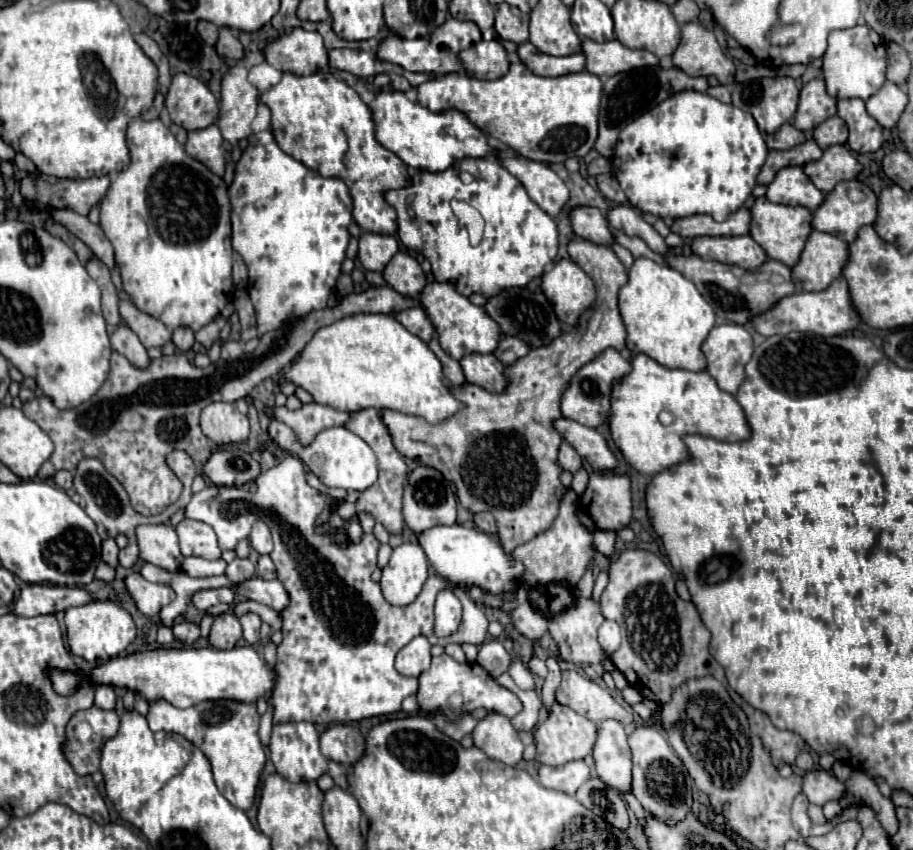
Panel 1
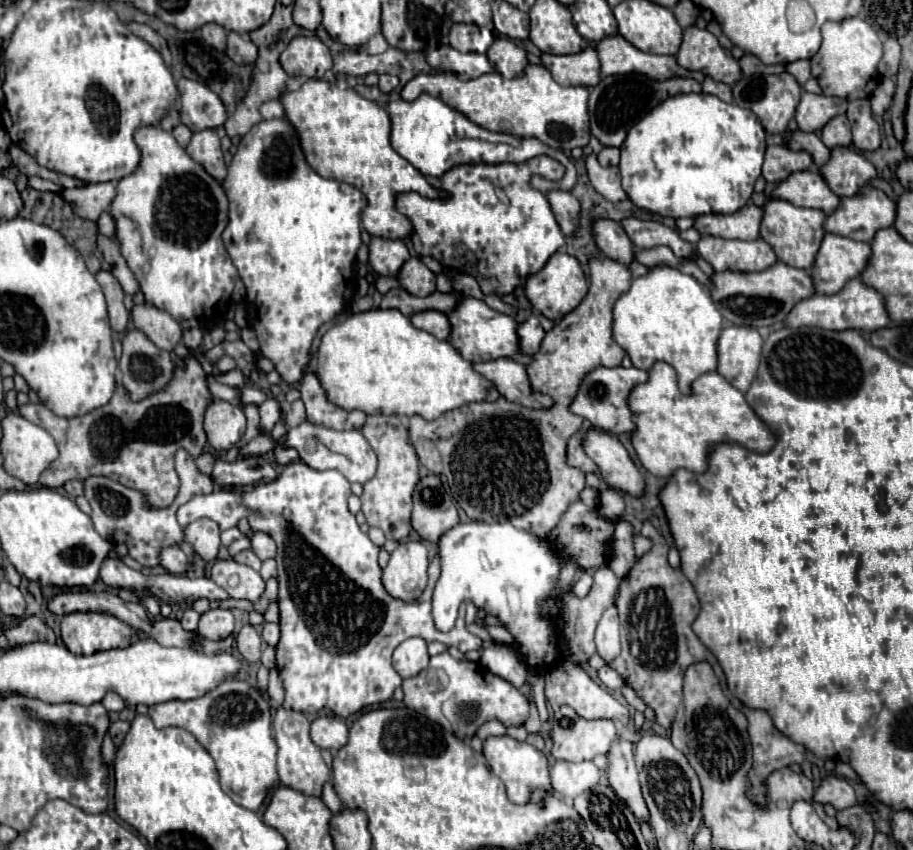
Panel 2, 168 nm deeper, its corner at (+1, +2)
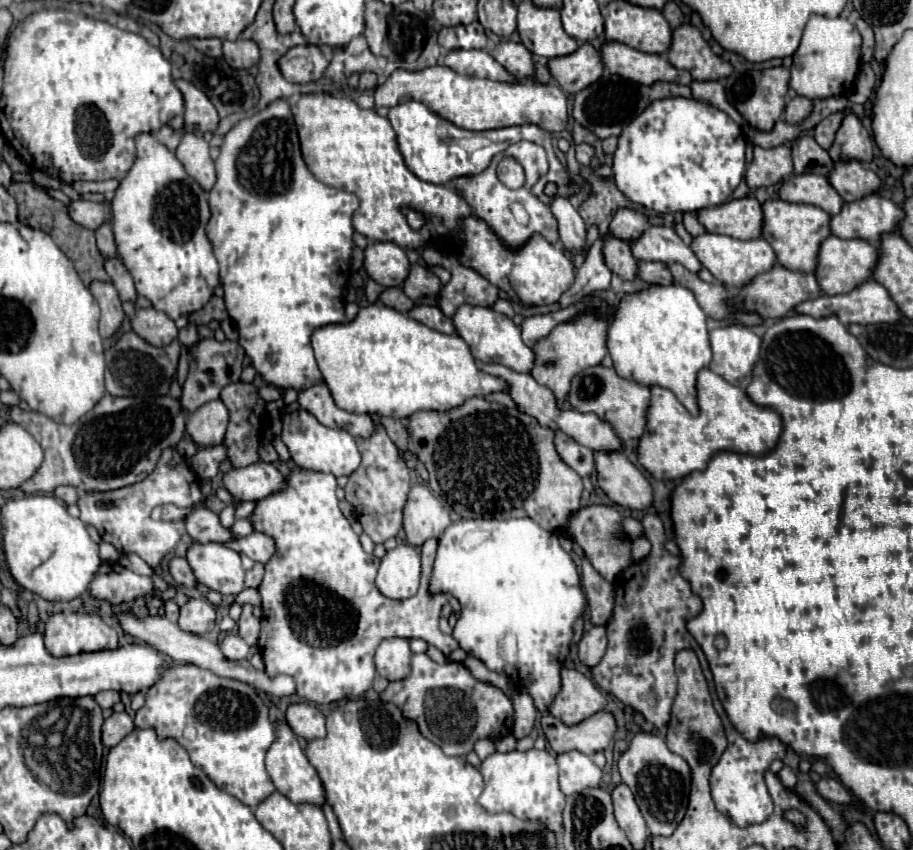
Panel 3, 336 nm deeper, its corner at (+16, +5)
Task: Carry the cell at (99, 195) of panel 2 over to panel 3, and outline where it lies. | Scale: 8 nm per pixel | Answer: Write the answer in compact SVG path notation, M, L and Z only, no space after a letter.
M104 198L102 202L86 202L86 200L74 200L68 210L72 220L76 220L76 224L88 228L88 230L96 230L100 228L106 220L110 220L110 212L112 212L112 202L110 198Z

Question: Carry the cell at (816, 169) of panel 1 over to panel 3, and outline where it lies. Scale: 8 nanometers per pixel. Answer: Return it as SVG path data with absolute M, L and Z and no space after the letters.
M836 162L832 176L828 176L834 190L844 198L844 202L862 200L880 188L880 178L862 162Z

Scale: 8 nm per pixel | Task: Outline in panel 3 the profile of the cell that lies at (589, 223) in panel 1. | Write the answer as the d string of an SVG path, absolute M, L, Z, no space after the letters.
M606 238L604 242L606 266L622 280L634 280L638 274L638 260L634 260L630 244L618 238Z

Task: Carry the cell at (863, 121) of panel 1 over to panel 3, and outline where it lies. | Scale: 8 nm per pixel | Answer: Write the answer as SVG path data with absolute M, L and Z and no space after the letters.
M846 112L846 120L840 126L834 146L830 148L830 156L834 162L848 162L858 160L862 164L868 164L872 160L872 138L868 130L862 126L862 122L850 112Z

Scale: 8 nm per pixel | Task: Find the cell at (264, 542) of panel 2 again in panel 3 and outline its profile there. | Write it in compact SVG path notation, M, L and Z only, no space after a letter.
M252 532L246 538L240 538L240 540L223 544L237 552L246 554L248 558L252 558L254 562L260 562L260 564L266 564L276 554L274 538L268 536L268 534L262 534L262 532Z

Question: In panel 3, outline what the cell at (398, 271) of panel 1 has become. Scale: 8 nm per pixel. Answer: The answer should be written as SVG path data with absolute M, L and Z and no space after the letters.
M412 266L412 272L408 274L408 280L404 282L402 288L412 300L420 300L426 296L436 298L442 290L442 282L440 278L426 266Z

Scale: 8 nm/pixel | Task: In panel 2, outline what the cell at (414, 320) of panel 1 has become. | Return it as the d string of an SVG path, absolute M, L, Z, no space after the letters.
M421 311L421 313L415 313L415 315L411 315L411 323L417 329L423 329L423 331L435 335L437 339L449 339L451 325L447 321L447 315L441 313L441 311Z

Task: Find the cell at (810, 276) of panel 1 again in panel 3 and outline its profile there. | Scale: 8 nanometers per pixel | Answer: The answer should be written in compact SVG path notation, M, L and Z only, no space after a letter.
M828 236L828 240L822 242L820 254L818 254L818 268L816 268L816 278L818 284L822 286L824 294L846 294L854 288L858 288L862 282L866 282L880 258L880 250L872 246L866 240L842 240L838 236Z

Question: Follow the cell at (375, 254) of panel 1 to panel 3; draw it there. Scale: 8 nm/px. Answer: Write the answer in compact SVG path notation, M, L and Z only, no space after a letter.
M374 242L364 250L364 268L368 276L390 288L390 286L402 286L408 278L410 262L406 252L394 244L394 242Z

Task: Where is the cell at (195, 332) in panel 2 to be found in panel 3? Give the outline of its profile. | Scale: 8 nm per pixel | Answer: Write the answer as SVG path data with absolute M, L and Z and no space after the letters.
M188 324L186 328L182 328L180 334L178 334L178 340L180 340L184 346L188 346L188 348L192 348L194 344L198 344L198 330L196 330L196 324Z

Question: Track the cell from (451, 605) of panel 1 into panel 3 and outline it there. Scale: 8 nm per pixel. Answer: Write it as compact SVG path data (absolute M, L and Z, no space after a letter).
M476 518L476 520L460 520L460 522L454 522L446 528L444 536L440 536L440 544L438 544L438 554L436 554L436 562L434 562L434 572L432 572L432 592L446 592L446 594L452 594L460 600L462 604L462 612L460 612L460 618L454 626L454 640L460 644L460 648L468 654L468 656L474 656L478 660L482 660L486 664L488 670L492 672L500 672L500 674L506 674L516 686L524 688L532 700L534 700L534 706L540 710L540 712L546 712L548 706L554 702L556 694L560 692L560 670L562 670L562 660L566 660L566 656L570 654L570 646L572 646L572 636L574 636L574 622L576 618L580 618L584 614L584 608L586 608L586 594L584 594L584 588L582 588L582 582L580 582L580 574L578 574L578 568L572 560L572 556L560 546L558 538L554 532L550 530L544 530L542 526L538 526L532 518L512 518L512 520L496 520L496 518L490 518L490 520L484 520L484 518Z

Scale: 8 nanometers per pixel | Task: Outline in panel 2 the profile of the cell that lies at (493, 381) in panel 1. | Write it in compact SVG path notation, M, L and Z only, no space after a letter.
M499 357L485 363L475 363L473 369L481 373L485 379L493 383L493 387L511 403L519 403L525 407L551 407L551 397L533 393L529 387L529 379L525 367L509 357Z

